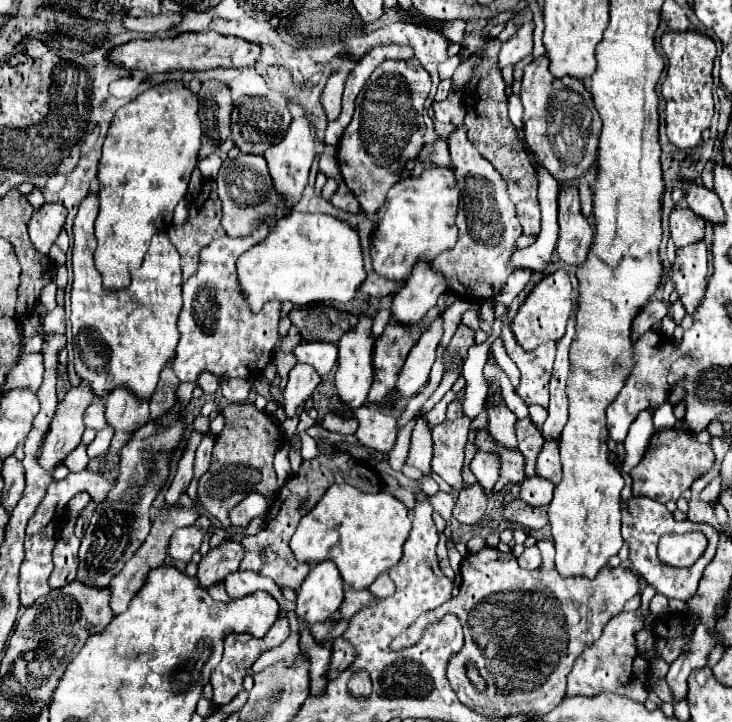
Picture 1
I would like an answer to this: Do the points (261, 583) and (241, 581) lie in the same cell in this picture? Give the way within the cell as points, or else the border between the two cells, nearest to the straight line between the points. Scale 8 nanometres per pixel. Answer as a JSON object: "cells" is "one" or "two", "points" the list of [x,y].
{"cells":"one","points":[[248,588]]}

